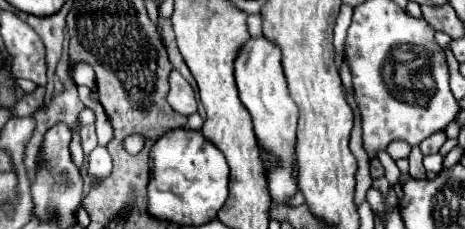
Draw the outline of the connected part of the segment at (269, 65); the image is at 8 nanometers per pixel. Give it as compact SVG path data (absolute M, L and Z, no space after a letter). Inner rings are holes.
M264 36L250 38L242 46L234 64L236 64L236 86L240 92L240 102L246 106L246 110L252 116L258 146L262 150L268 150L268 154L272 154L272 170L268 170L272 200L276 204L288 206L288 200L292 200L298 192L298 182L292 176L294 160L296 160L294 150L296 150L298 108L288 96L286 78L280 64L280 50Z

